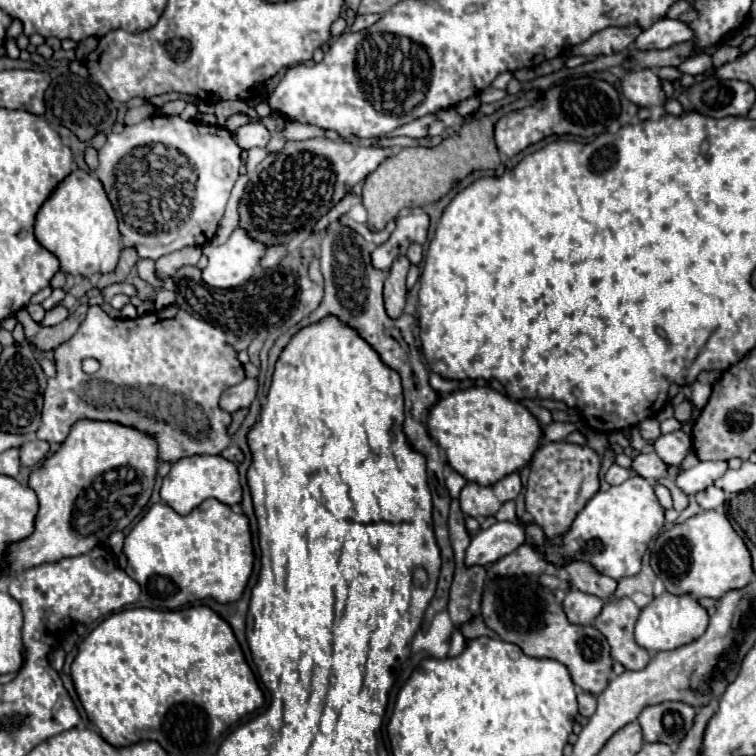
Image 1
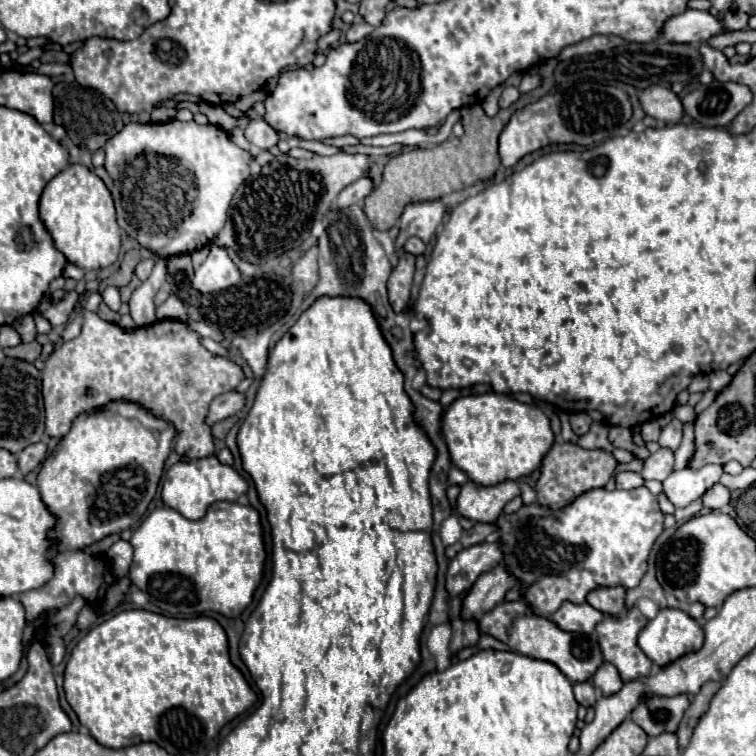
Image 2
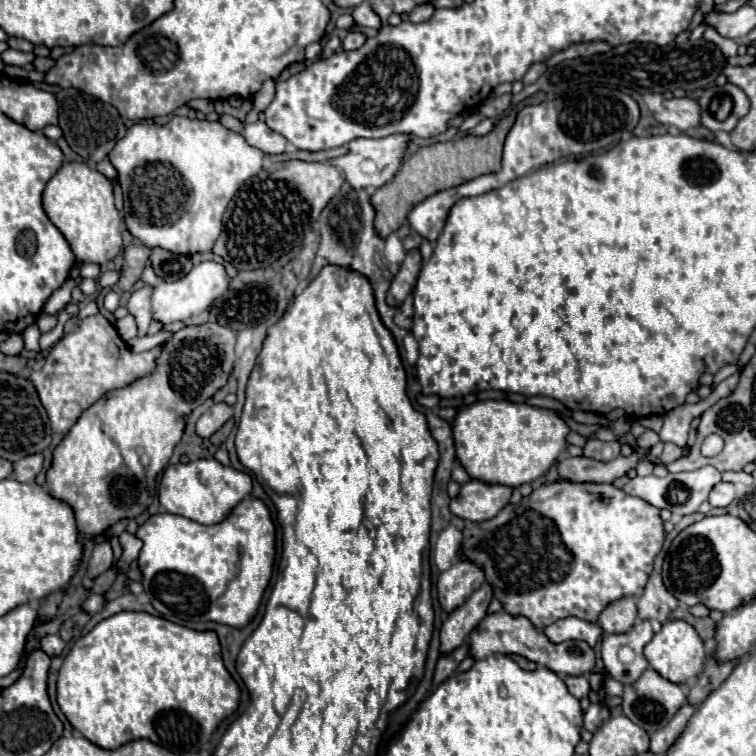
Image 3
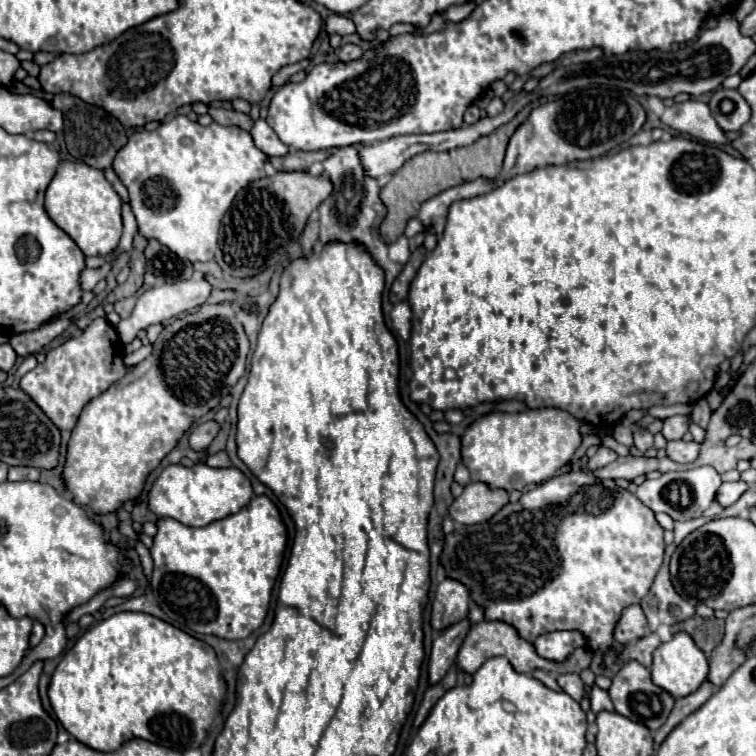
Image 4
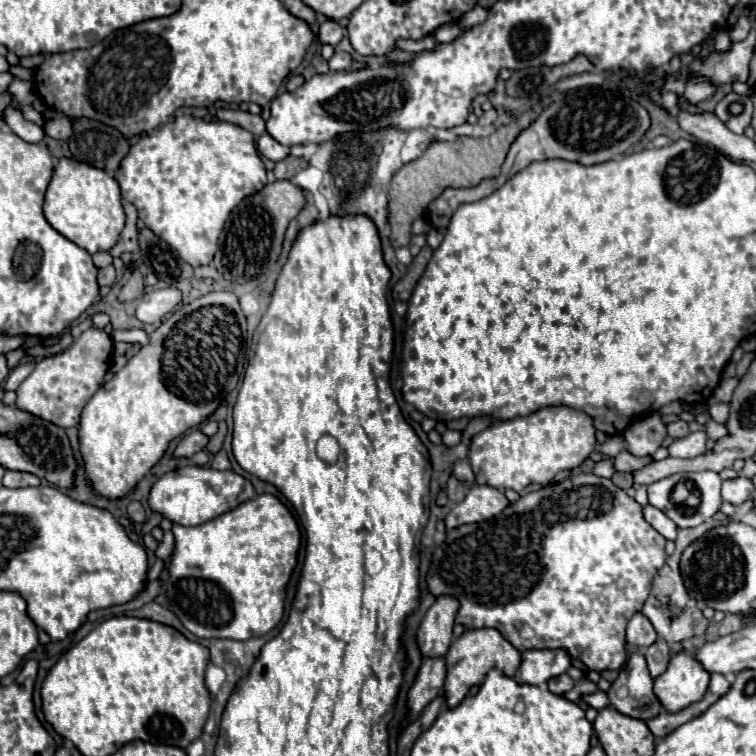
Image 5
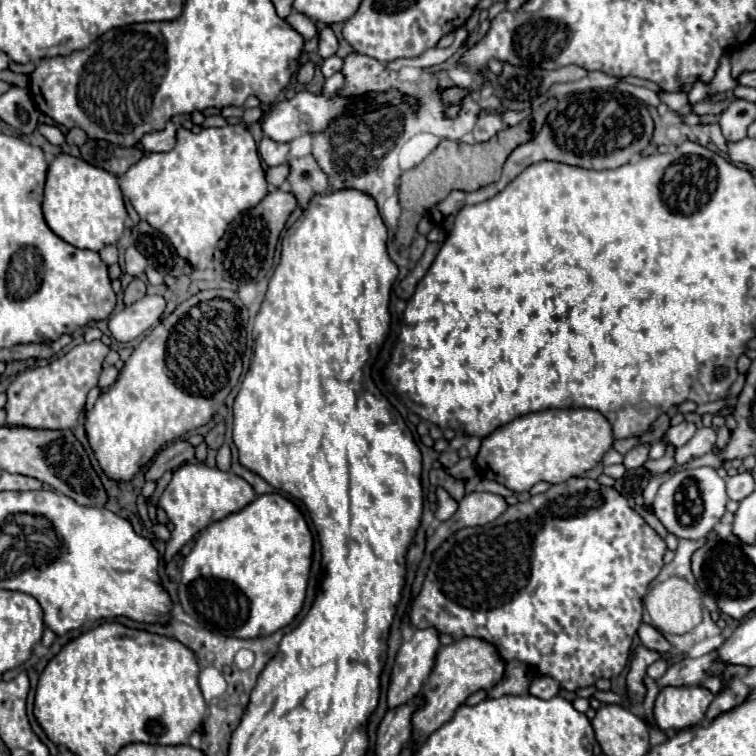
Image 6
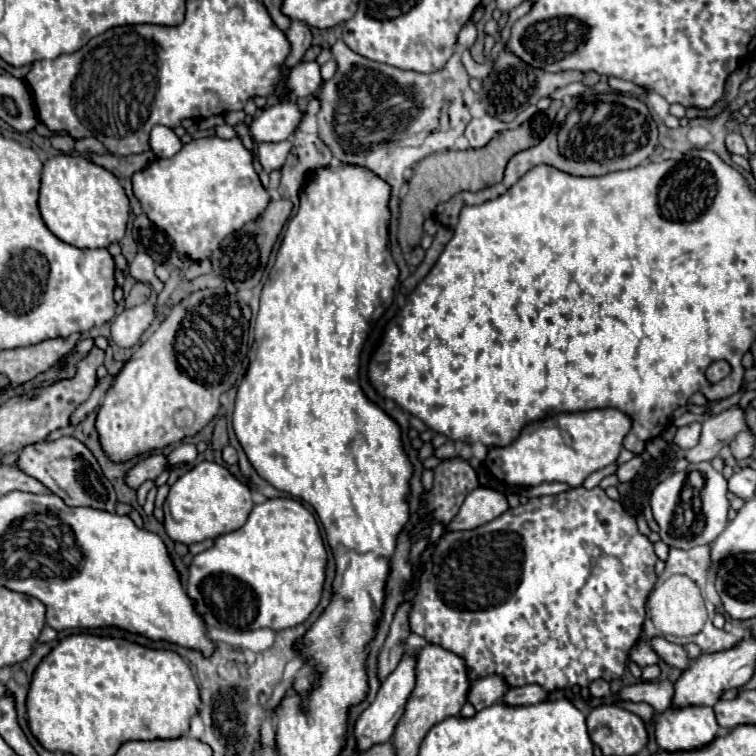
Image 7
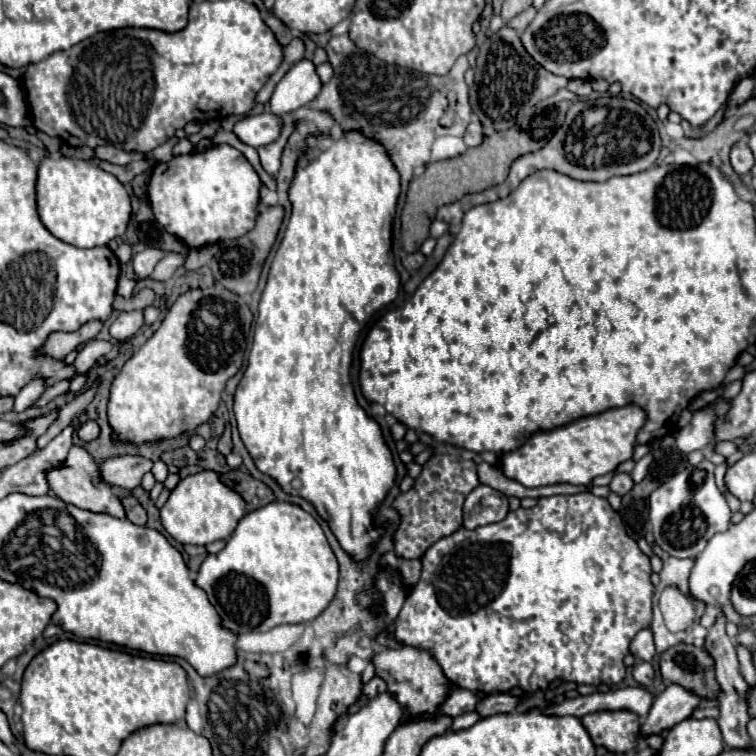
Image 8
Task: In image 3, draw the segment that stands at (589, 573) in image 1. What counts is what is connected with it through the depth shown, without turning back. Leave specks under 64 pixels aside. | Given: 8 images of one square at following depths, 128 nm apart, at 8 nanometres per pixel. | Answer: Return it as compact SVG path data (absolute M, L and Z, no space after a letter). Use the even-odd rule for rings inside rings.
M632 596L614 600L612 604L608 604L600 616L598 616L598 624L604 628L604 632L612 634L612 632L626 632L634 626L636 622L636 600Z

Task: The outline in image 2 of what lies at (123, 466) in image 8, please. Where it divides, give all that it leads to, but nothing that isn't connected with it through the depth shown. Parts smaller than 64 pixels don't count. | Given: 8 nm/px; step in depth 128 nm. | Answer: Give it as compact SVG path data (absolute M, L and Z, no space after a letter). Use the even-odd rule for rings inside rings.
M232 390L232 392L220 394L220 396L216 396L212 400L206 422L208 424L216 424L216 422L220 422L220 420L224 420L224 418L240 412L244 408L244 404L246 404L246 394L242 394L242 392Z

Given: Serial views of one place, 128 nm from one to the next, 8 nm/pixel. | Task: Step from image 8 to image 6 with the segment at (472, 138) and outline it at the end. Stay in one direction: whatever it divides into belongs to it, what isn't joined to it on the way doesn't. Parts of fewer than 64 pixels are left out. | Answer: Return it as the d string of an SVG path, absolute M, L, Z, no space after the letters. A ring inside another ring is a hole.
M480 114L478 120L476 120L476 126L474 126L472 134L474 134L474 138L478 142L486 142L492 136L496 136L502 128L504 128L504 124L502 124L502 120L496 114Z

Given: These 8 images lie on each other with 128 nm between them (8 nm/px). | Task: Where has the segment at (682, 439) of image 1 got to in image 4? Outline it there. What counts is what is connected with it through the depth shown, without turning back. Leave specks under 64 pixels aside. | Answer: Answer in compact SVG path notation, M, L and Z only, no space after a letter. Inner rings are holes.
M684 414L670 416L664 420L662 434L666 440L680 440L688 432L688 426L690 426L690 416L684 416Z

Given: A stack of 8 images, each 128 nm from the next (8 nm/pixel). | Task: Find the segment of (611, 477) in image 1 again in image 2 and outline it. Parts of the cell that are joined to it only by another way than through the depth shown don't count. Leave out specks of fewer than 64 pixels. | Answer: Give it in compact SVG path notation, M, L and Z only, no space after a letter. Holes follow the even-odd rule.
M618 472L616 474L616 488L630 490L630 488L638 488L642 484L644 484L644 478L636 472Z

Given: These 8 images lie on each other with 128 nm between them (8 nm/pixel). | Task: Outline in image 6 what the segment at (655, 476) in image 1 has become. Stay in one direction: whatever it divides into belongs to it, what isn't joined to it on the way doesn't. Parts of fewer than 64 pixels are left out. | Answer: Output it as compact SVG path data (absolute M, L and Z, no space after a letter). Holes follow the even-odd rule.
M714 428L696 430L696 434L688 440L688 444L676 448L676 452L674 452L676 464L686 464L692 458L698 458L698 456L704 456L704 454L712 452L714 442L716 442L716 430Z

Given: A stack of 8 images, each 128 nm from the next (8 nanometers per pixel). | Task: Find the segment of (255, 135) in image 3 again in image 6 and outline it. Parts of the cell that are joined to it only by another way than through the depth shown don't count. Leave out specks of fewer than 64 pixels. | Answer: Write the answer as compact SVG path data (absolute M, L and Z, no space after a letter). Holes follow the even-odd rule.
M262 138L260 144L258 144L258 152L260 152L260 158L268 164L268 166L278 166L278 164L284 164L288 158L288 144L280 144L280 142L274 142L270 138Z

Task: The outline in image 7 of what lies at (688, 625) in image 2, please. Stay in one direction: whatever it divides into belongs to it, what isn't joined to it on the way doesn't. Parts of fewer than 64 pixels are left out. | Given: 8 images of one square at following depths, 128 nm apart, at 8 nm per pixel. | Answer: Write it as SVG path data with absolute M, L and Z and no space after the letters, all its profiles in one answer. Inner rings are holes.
M710 706L666 708L656 718L656 742L662 750L694 750L710 744L718 736L714 710Z

